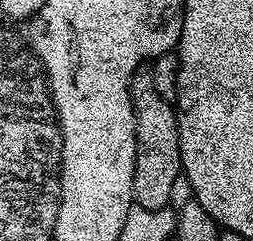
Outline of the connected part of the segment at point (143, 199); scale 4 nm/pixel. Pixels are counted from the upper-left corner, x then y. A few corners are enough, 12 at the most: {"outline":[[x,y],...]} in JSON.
{"outline":[[152,72],[130,79],[134,200],[171,204],[183,176],[175,106]]}

